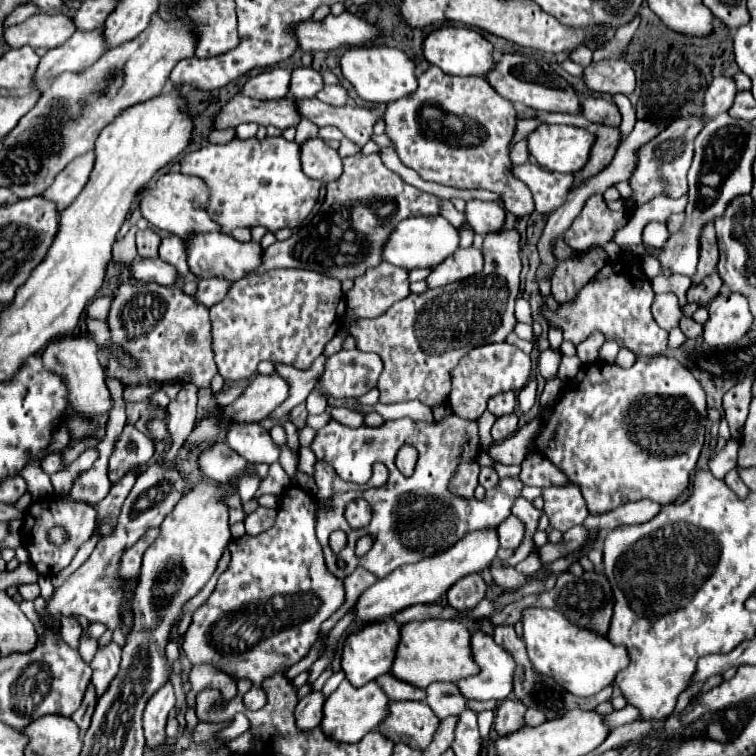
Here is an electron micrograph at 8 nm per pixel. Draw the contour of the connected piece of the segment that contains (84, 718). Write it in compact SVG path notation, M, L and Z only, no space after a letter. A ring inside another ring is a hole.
M90 684L90 688L88 688L86 694L84 694L82 706L72 714L72 720L74 720L76 726L80 728L80 734L86 734L86 730L88 730L88 726L90 726L92 712L94 712L94 706L96 706L96 694L94 694L94 686Z

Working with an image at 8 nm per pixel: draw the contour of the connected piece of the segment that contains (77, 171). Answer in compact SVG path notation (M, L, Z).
M86 152L74 158L74 162L70 162L70 166L66 166L62 174L58 174L54 184L44 192L44 196L54 200L58 210L66 208L88 182L92 166L94 166L94 152Z

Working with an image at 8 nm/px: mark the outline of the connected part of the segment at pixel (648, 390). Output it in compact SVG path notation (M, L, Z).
M638 358L628 370L616 364L592 362L584 364L552 410L548 422L536 418L512 438L492 444L488 454L502 464L520 464L526 448L532 444L550 462L554 462L572 482L578 482L590 514L610 512L626 502L652 500L660 506L672 504L688 486L690 474L696 470L700 450L706 436L706 396L692 372L674 358Z

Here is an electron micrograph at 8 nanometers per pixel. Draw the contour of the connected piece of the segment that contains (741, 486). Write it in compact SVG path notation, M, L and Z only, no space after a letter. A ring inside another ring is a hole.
M730 470L728 474L726 474L726 478L724 478L724 482L728 484L728 488L738 496L738 498L746 498L748 496L748 486L740 480L740 476L738 476L738 472L736 470Z

